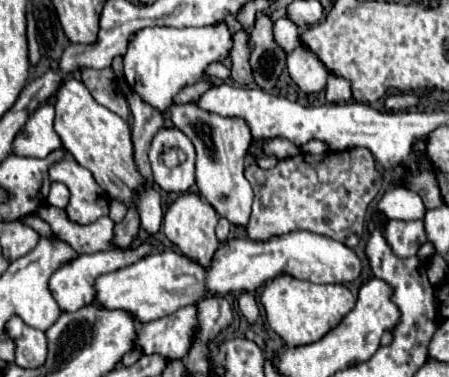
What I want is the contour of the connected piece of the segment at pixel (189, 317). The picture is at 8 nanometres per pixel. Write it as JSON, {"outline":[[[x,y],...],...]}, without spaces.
{"outline":[[[184,306],[170,316],[140,324],[136,334],[136,348],[140,348],[144,354],[158,352],[168,360],[184,358],[194,342],[196,328],[196,306]]]}

